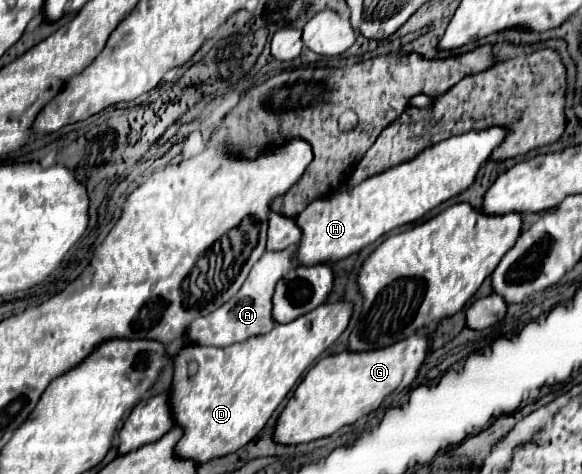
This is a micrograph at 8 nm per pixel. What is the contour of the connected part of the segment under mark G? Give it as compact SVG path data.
M413 334L385 350L339 352L319 360L297 386L277 418L273 440L283 446L307 444L335 434L345 424L353 424L377 410L391 394L403 392L421 368L429 348L429 338Z

